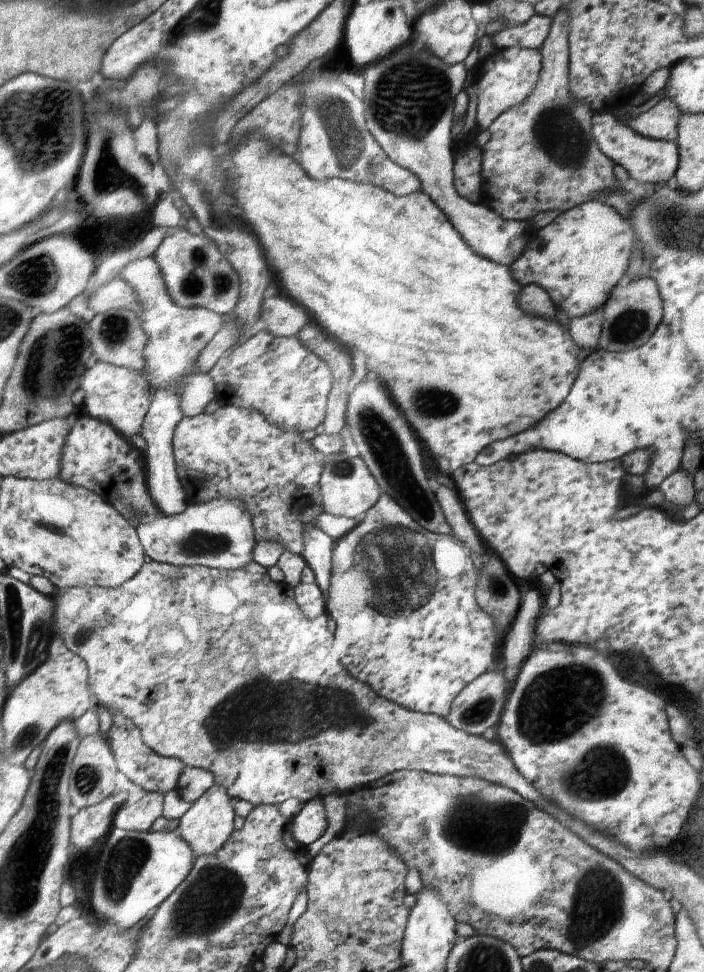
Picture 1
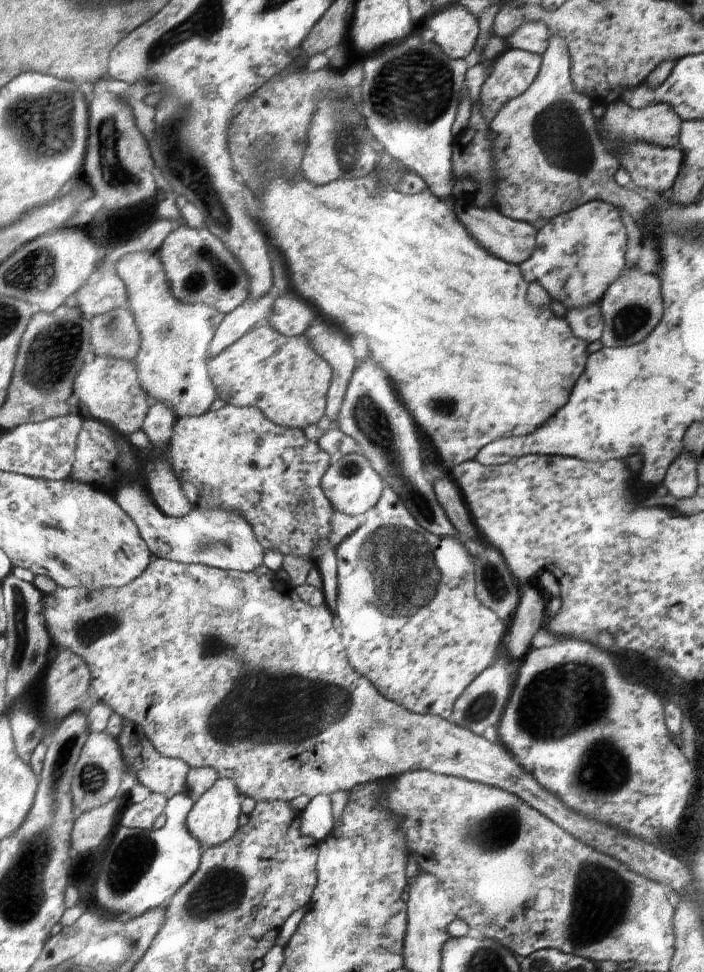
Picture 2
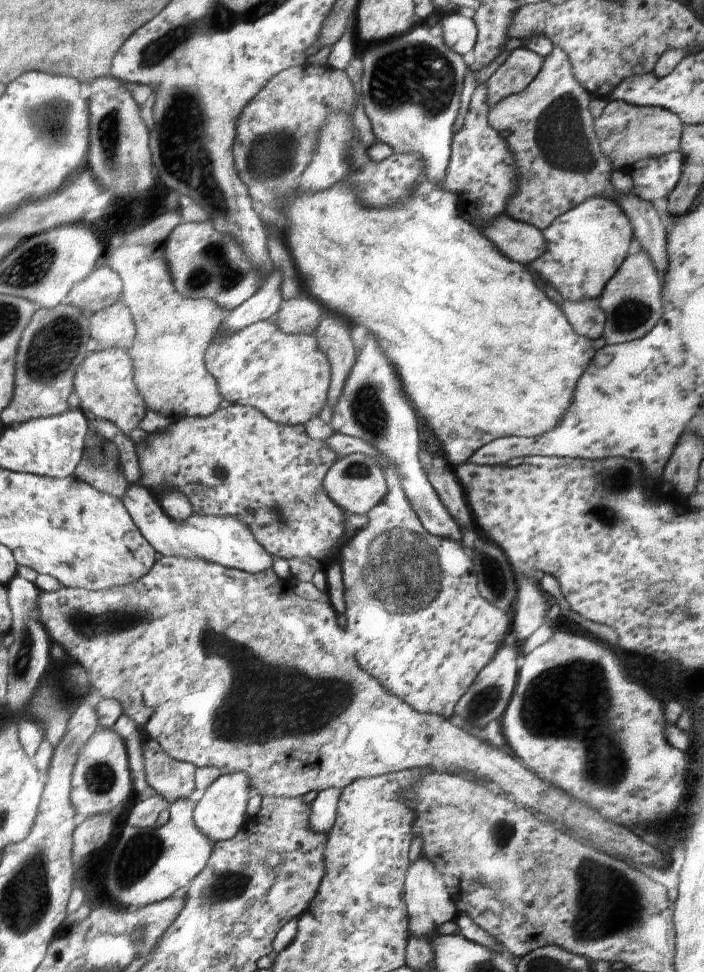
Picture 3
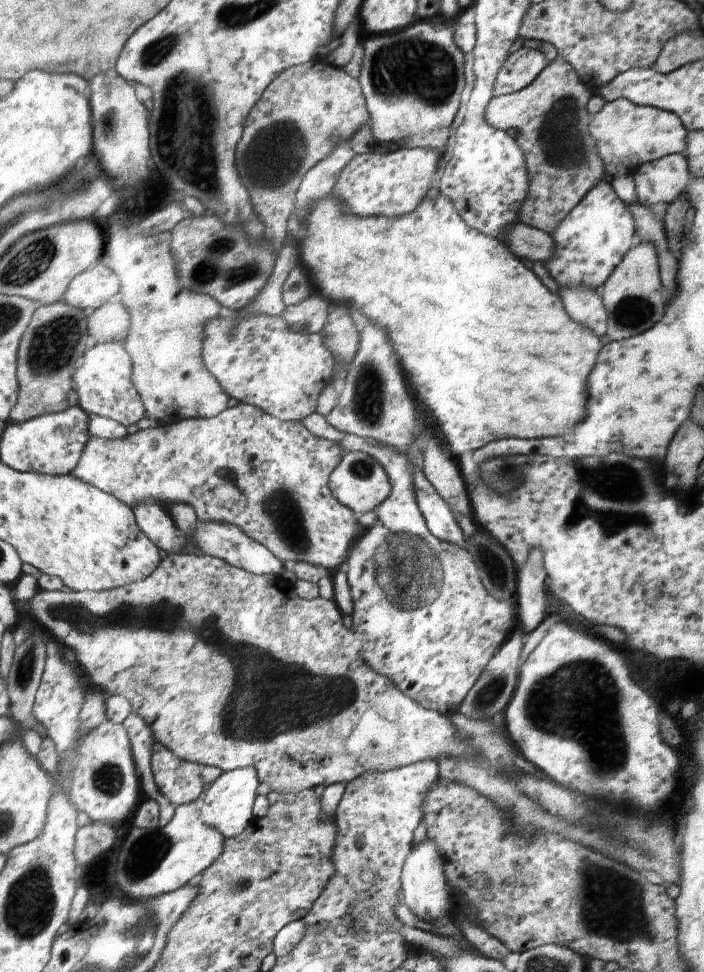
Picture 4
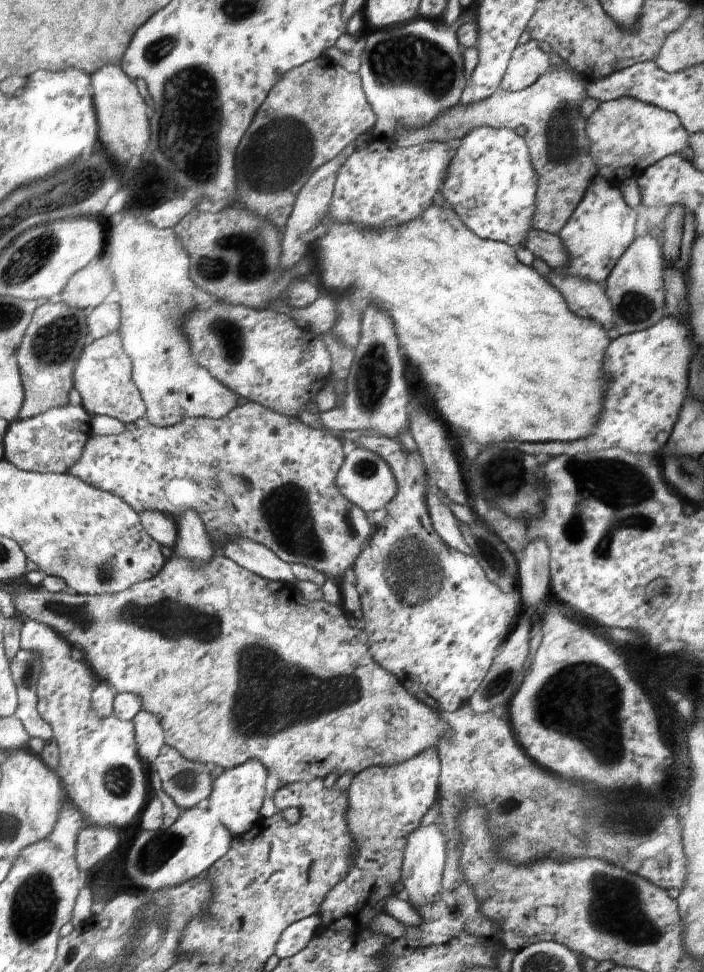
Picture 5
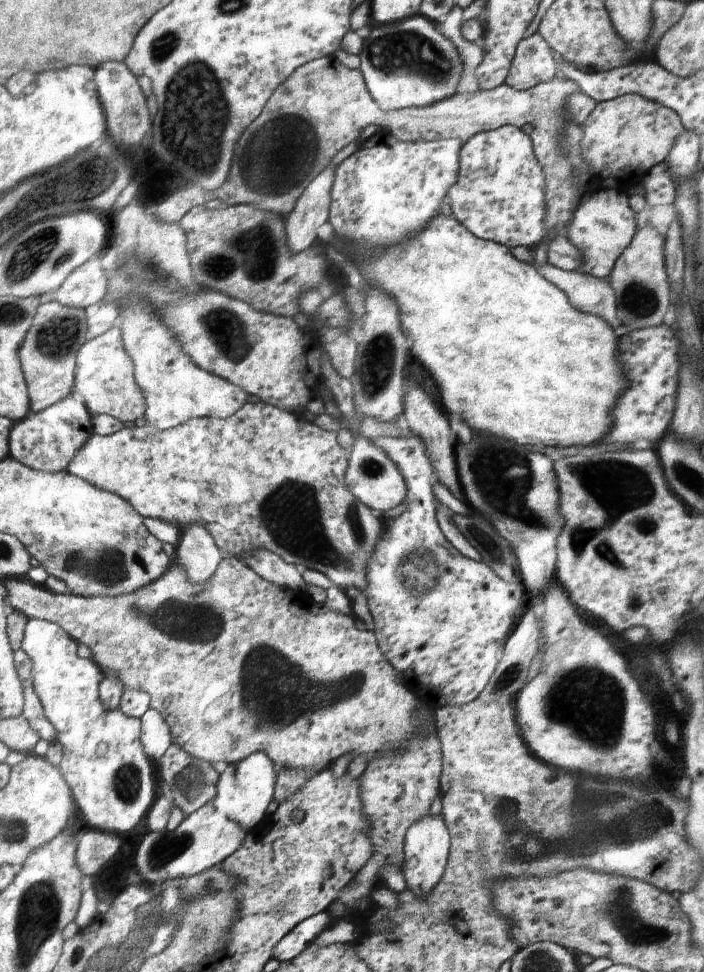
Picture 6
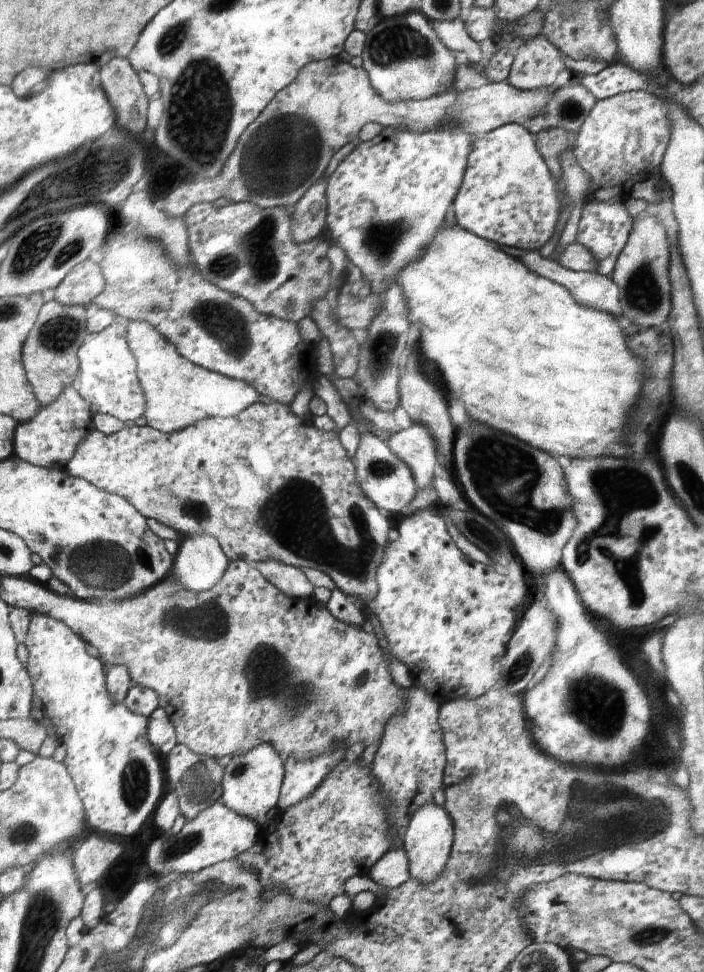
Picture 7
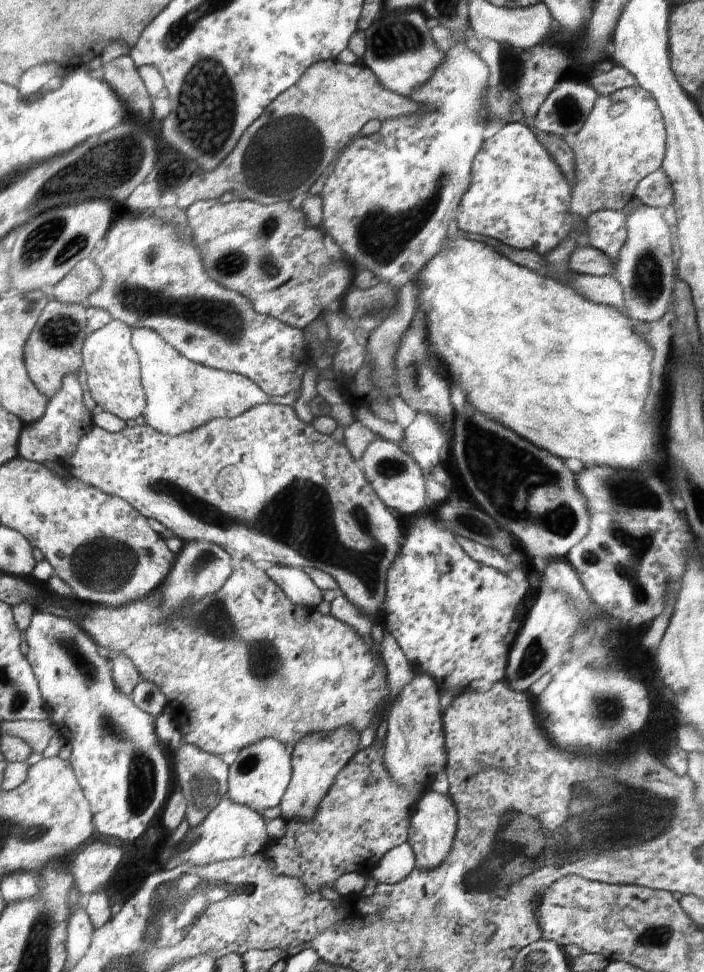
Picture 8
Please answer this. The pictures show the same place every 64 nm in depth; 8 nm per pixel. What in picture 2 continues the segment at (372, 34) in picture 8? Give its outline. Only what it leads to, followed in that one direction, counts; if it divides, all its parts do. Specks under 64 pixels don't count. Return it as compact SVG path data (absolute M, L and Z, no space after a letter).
M418 27L406 36L394 48L386 48L386 52L374 52L363 64L364 80L360 91L362 97L361 115L367 129L378 147L393 160L400 160L402 166L423 177L430 192L436 196L453 199L453 183L455 173L453 166L453 147L455 139L452 136L452 125L457 114L460 97L469 69L464 59L446 56L442 48L432 40L423 29Z

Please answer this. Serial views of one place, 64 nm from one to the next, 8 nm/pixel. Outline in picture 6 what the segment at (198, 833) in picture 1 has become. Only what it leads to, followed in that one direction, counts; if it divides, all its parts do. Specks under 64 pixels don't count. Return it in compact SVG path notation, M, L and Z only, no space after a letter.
M254 752L248 759L241 760L240 763L229 764L221 774L221 782L218 784L218 796L214 800L216 808L232 818L240 828L246 831L260 826L267 818L268 804L274 798L277 770L274 761L270 760L265 752Z

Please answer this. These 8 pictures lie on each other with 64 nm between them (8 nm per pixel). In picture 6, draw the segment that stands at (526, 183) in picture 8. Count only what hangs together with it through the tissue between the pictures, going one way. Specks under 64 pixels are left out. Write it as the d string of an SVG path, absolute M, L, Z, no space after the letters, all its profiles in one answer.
M512 125L478 132L470 140L463 142L458 158L461 170L458 170L457 183L446 192L445 197L451 214L474 236L481 237L482 240L494 241L510 249L516 246L535 249L549 230L546 228L548 181L545 179L545 169L537 159L530 135L524 134L520 128Z

